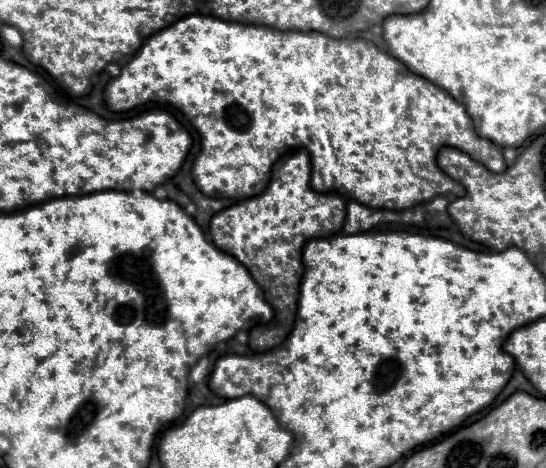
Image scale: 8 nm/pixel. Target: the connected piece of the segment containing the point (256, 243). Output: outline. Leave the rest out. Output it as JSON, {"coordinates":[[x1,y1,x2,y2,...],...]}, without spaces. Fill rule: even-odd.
{"coordinates":[[305,148,283,154,275,166,273,176,259,198,237,202,211,220,213,244,235,256,259,284,263,294,269,294,269,304,275,310,275,318,267,326,257,326,249,332,249,348,253,352,267,352,279,346,289,336,297,316,299,284,303,278,301,252,311,238,325,238,339,234,345,222,345,198,341,194,321,194,311,188,311,158]]}

